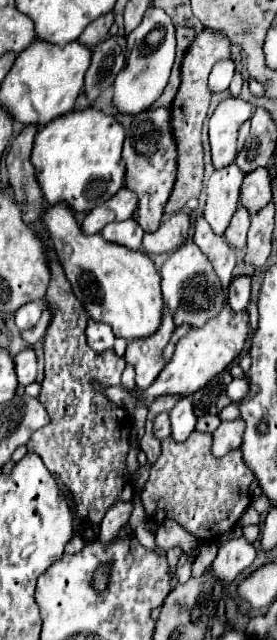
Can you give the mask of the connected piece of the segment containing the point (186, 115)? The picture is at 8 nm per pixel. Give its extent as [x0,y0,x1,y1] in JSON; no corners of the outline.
[165,31,231,215]

